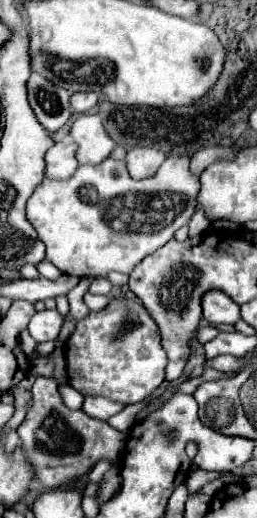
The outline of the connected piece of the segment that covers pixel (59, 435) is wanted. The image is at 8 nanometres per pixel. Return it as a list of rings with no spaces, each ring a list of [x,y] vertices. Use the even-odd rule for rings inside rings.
[[[35,377],[33,399],[33,409],[27,413],[17,433],[21,437],[25,459],[33,469],[33,477],[43,489],[57,489],[63,483],[79,479],[103,457],[107,457],[111,463],[119,461],[125,435],[105,421],[87,417],[83,411],[67,409],[57,393],[57,383],[51,377]]]

